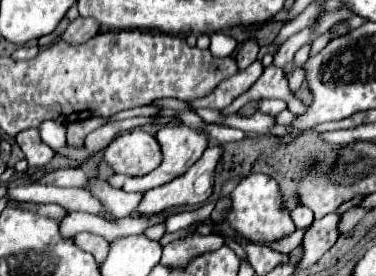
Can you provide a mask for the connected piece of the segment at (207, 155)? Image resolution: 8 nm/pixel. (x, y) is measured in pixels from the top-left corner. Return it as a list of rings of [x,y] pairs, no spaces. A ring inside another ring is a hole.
[[[219,144],[209,145],[202,157],[184,175],[170,181],[168,185],[162,185],[160,189],[146,191],[140,205],[134,209],[134,215],[138,215],[138,217],[154,217],[154,215],[160,215],[160,213],[164,213],[164,211],[168,211],[172,207],[194,207],[194,205],[200,205],[202,201],[206,201],[212,195],[212,173],[214,173],[222,153],[222,147]]]

